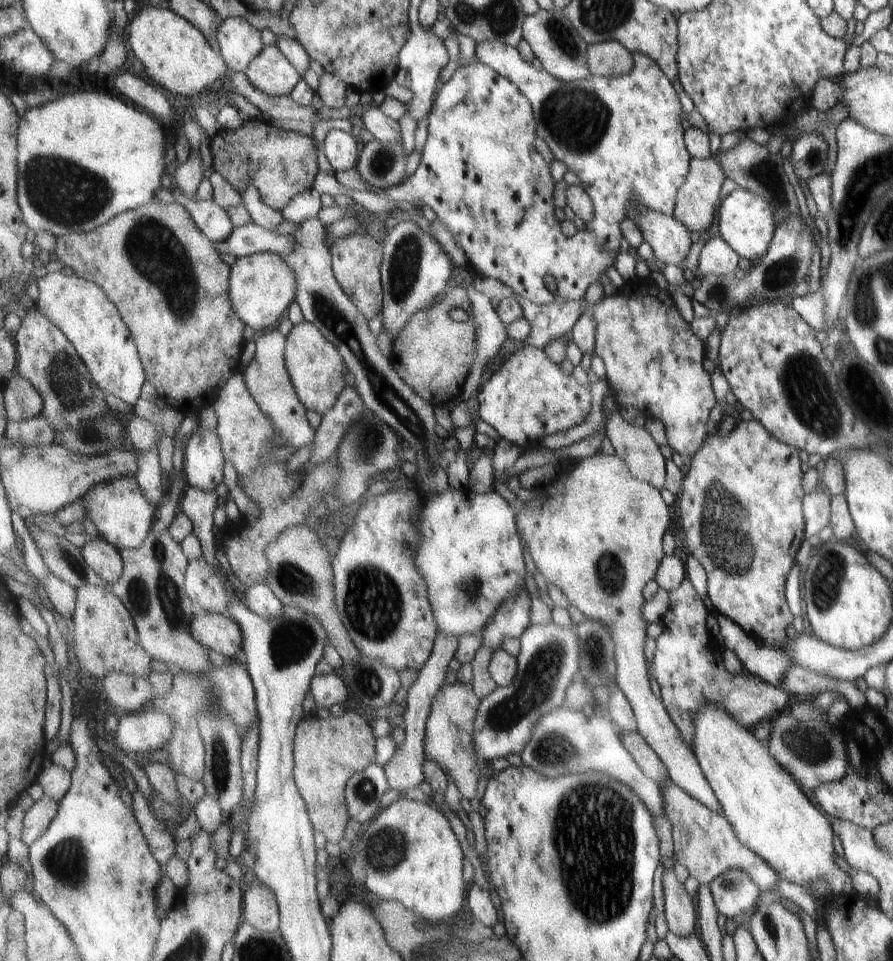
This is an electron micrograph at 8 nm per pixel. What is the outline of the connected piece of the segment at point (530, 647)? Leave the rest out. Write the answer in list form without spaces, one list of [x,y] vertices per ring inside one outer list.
[[[573,619],[573,623],[568,628],[561,628],[557,624],[534,625],[525,630],[525,634],[520,639],[520,653],[518,655],[519,672],[515,681],[509,687],[499,687],[488,698],[481,700],[482,705],[475,718],[474,725],[474,748],[476,758],[481,758],[490,763],[496,758],[507,758],[511,754],[522,757],[523,750],[531,741],[531,736],[535,733],[535,724],[539,718],[545,714],[558,710],[565,705],[567,690],[571,684],[580,677],[579,656],[581,656],[581,646],[579,646],[578,619]]]

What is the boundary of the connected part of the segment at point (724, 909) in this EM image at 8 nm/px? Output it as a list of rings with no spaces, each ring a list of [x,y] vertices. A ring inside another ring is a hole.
[[[737,868],[719,874],[709,882],[709,890],[717,914],[723,915],[725,919],[733,920],[740,913],[748,914],[760,898],[757,886],[745,872]]]

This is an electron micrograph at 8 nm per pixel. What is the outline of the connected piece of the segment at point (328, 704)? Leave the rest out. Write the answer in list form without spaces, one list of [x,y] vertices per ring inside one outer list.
[[[341,672],[319,675],[313,678],[310,686],[311,695],[317,707],[333,708],[349,700],[349,690],[345,686]]]

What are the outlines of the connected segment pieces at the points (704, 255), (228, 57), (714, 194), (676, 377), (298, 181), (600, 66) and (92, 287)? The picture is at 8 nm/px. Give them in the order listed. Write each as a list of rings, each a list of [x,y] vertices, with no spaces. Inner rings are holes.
[[[711,233],[703,243],[700,253],[700,272],[702,274],[738,273],[739,258],[737,254],[719,238]]]
[[[229,17],[217,36],[223,60],[235,72],[247,71],[250,63],[266,49],[261,32],[245,18]]]
[[[711,157],[692,158],[687,181],[679,190],[674,216],[690,231],[699,235],[708,230],[719,209],[721,184],[725,180],[722,168]]]
[[[656,276],[626,281],[612,296],[591,306],[597,322],[595,353],[603,360],[610,391],[622,407],[637,408],[646,417],[659,418],[665,426],[669,446],[686,459],[694,457],[706,440],[705,420],[713,408],[710,375],[703,372],[703,340],[693,332],[691,323],[683,320],[675,302]]]
[[[252,118],[246,120],[239,128],[234,130],[222,129],[210,139],[210,152],[213,159],[212,168],[219,172],[237,190],[237,194],[241,196],[247,190],[249,175],[252,175],[252,179],[260,191],[263,204],[267,204],[267,206],[271,206],[271,208],[283,213],[295,196],[314,188],[317,174],[320,172],[319,162],[317,162],[317,149],[319,146],[316,137],[317,135],[311,138],[311,136],[296,131],[280,130],[261,118],[258,120]]]
[[[615,40],[588,44],[587,64],[592,74],[605,77],[625,76],[635,69],[634,54]]]
[[[51,272],[39,279],[38,288],[40,298],[36,306],[61,328],[75,346],[95,384],[105,394],[114,395],[134,407],[141,400],[141,388],[147,378],[133,334],[129,332],[117,306],[111,302],[105,290],[95,282],[63,272]]]

